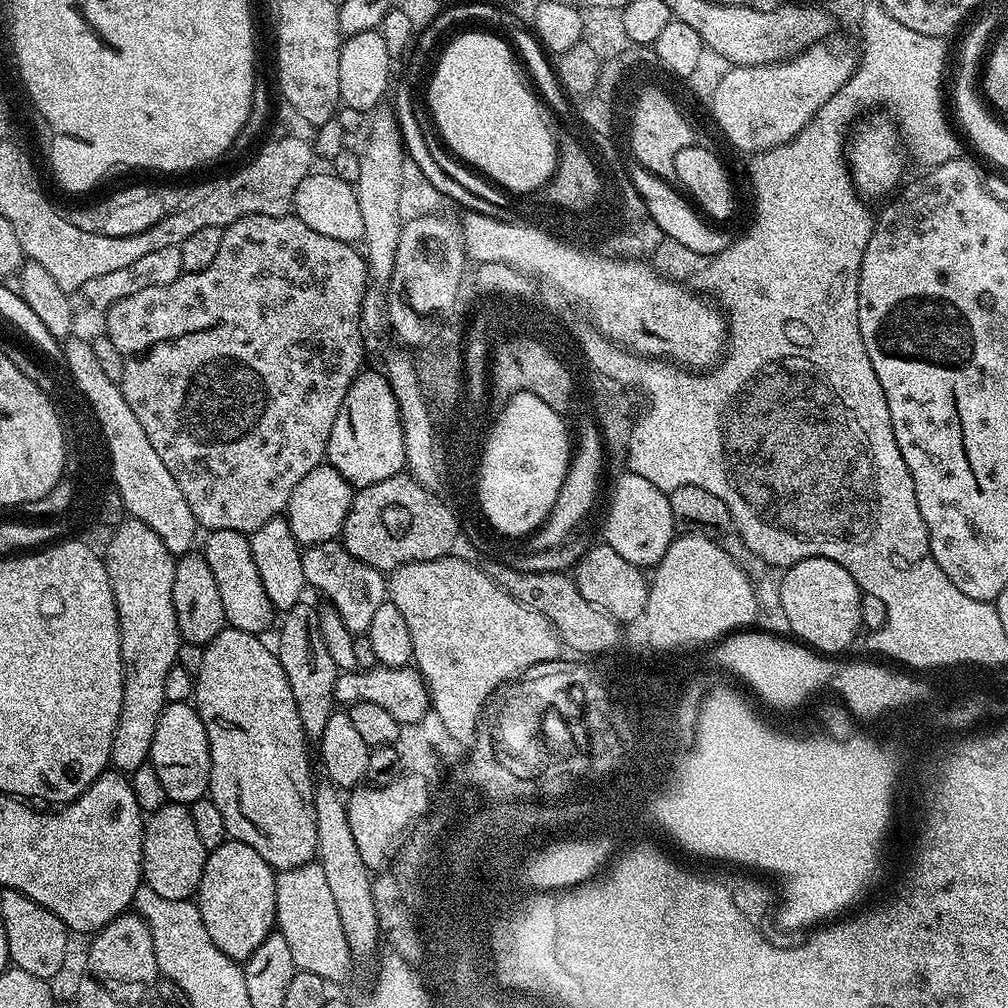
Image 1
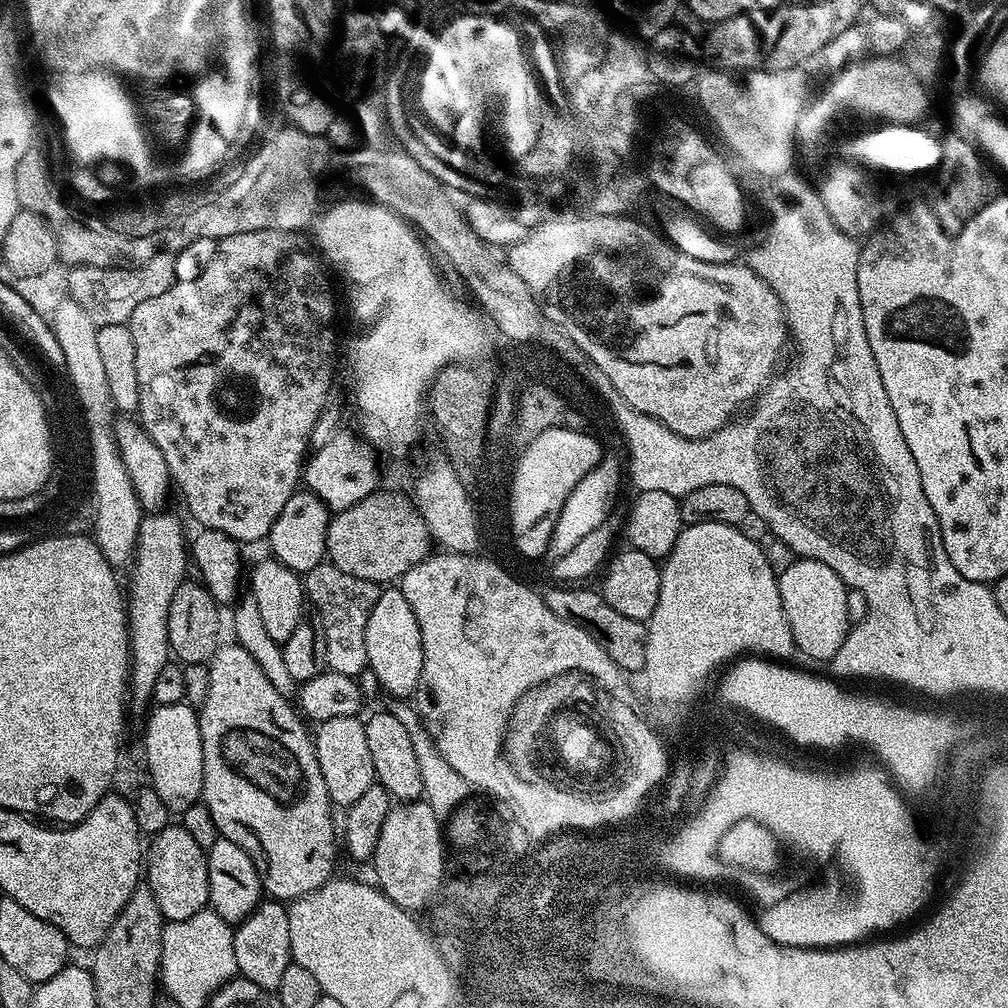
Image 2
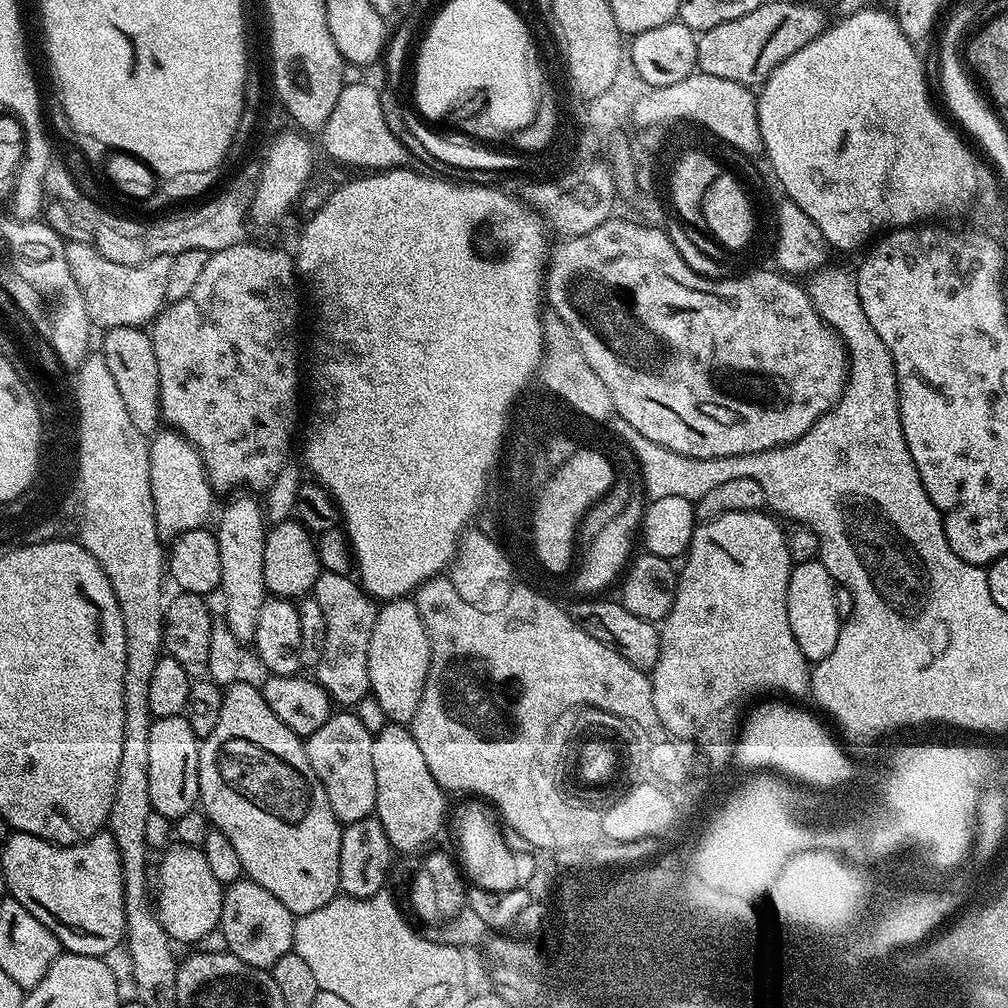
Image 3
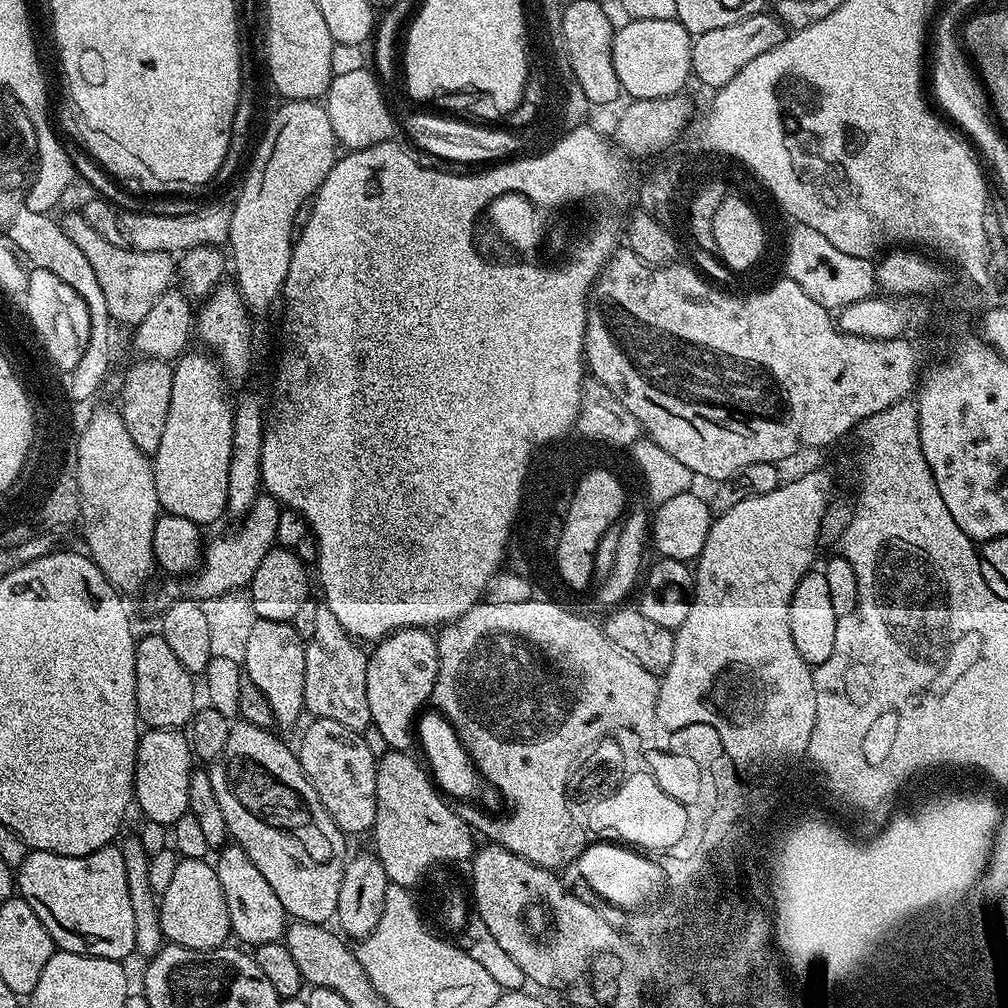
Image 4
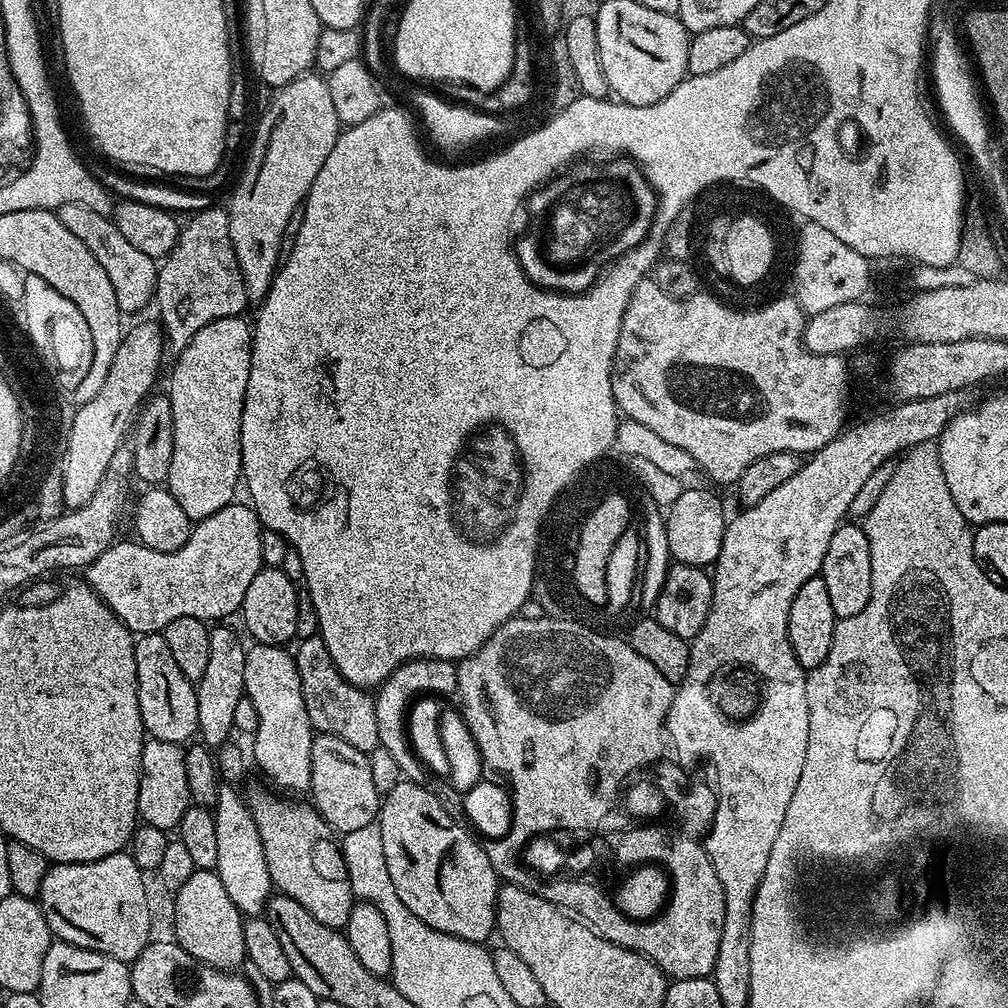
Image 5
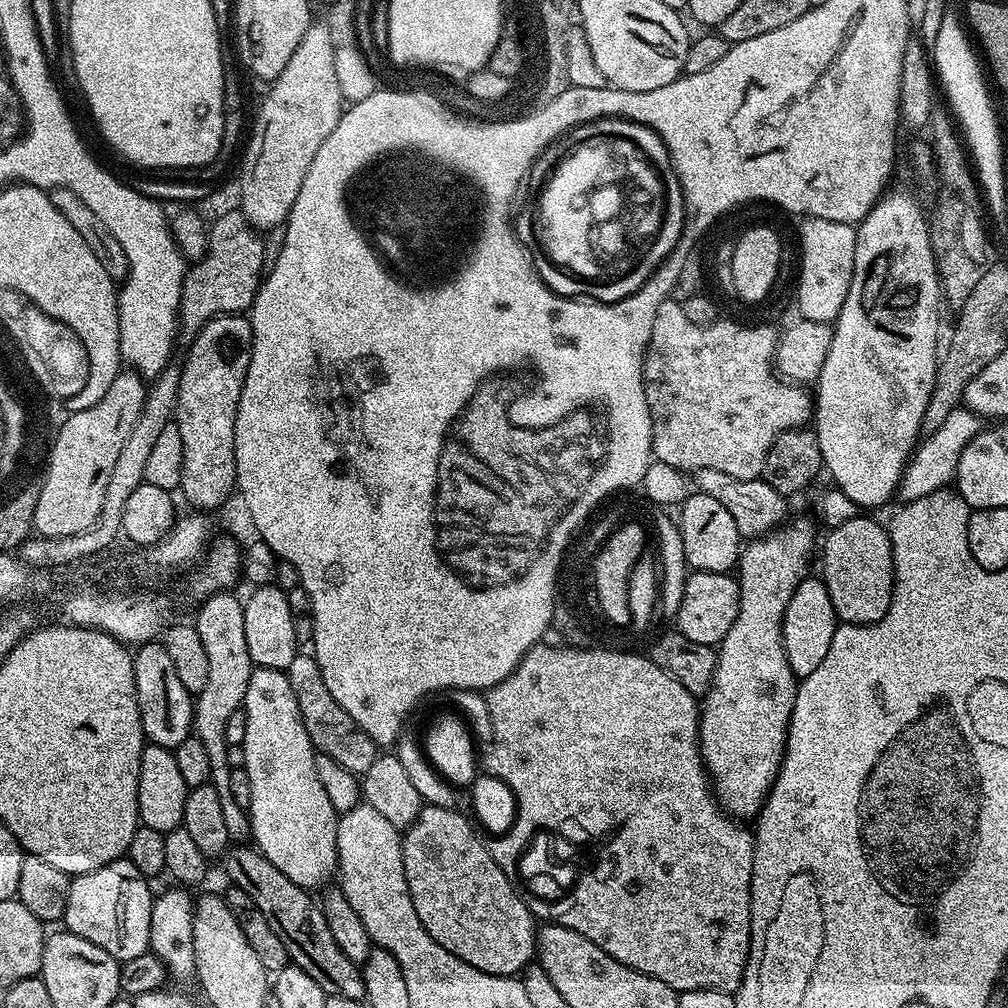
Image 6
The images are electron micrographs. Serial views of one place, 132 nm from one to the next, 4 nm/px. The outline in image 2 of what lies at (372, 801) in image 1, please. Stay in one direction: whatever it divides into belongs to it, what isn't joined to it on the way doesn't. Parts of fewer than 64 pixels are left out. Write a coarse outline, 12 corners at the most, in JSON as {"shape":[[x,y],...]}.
{"shape":[[428,804],[386,814],[370,867],[419,914],[446,880],[446,836]]}

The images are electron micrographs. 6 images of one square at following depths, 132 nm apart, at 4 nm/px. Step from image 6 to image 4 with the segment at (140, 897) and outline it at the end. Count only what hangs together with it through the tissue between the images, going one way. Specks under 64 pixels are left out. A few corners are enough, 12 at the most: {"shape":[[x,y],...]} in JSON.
{"shape":[[119,847],[29,851],[18,895],[57,949],[127,961]]}

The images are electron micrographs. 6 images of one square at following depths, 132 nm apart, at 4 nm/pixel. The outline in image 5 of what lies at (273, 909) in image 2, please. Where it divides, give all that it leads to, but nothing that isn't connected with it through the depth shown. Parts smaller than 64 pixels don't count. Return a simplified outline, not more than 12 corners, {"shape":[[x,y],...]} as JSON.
{"shape":[[221,787],[214,870],[245,917],[274,885],[241,793]]}

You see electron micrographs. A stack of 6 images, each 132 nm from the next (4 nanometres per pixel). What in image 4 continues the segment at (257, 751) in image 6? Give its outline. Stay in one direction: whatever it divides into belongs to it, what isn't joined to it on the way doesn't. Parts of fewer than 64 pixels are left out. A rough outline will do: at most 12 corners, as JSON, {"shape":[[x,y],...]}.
{"shape":[[257,619],[243,675],[279,727],[305,715],[306,641]]}

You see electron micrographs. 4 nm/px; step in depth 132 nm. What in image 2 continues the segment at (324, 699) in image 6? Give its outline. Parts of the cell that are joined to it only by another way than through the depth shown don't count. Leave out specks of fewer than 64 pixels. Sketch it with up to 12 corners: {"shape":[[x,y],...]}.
{"shape":[[330,562],[302,579],[320,611],[328,668],[368,667],[366,622],[381,585]]}

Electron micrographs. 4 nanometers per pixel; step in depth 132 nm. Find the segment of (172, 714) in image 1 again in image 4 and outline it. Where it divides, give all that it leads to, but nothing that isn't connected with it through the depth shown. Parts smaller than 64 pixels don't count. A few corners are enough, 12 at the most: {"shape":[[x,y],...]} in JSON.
{"shape":[[148,728],[134,804],[171,826],[188,811],[194,757],[175,728]]}

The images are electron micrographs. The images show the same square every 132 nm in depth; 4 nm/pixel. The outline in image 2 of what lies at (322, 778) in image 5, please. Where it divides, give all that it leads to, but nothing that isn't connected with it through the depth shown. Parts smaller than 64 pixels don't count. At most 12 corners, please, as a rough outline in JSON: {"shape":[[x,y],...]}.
{"shape":[[359,715],[315,730],[328,796],[346,810],[376,783]]}

